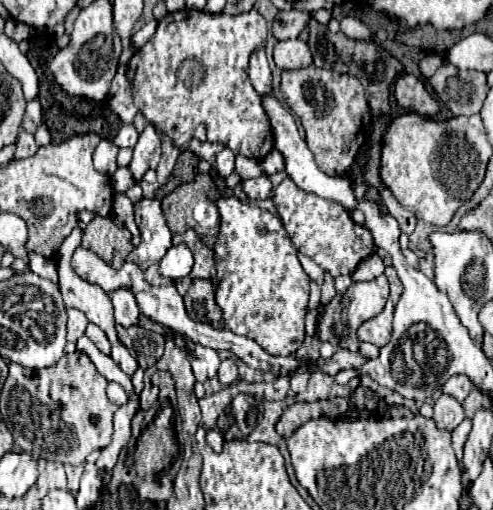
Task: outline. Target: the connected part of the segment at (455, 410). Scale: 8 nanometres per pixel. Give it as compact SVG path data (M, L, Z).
M441 395L433 405L433 421L439 429L453 431L465 419L461 403L451 395Z

